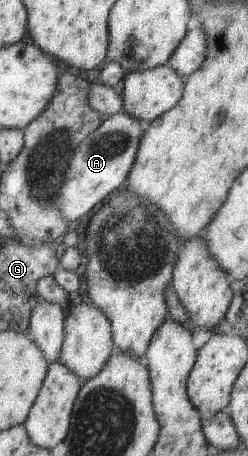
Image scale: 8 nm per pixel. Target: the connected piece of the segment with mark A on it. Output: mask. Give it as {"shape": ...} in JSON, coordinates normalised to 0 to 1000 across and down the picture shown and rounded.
{"shape":[[[395,178],[371,180],[347,213],[383,246],[435,259],[302,322],[250,382],[226,439],[238,441],[238,469],[286,493],[310,489],[323,474],[367,463],[391,443],[456,423],[512,390],[585,276],[565,263],[496,246],[488,208],[448,191],[415,189]]]}

